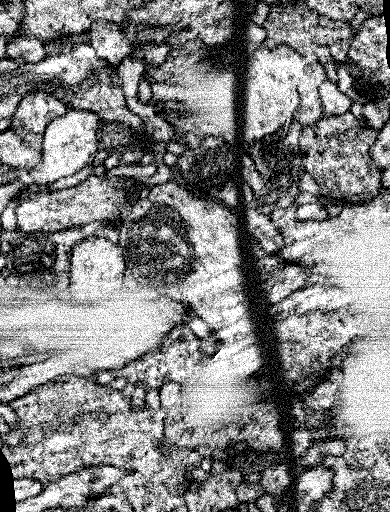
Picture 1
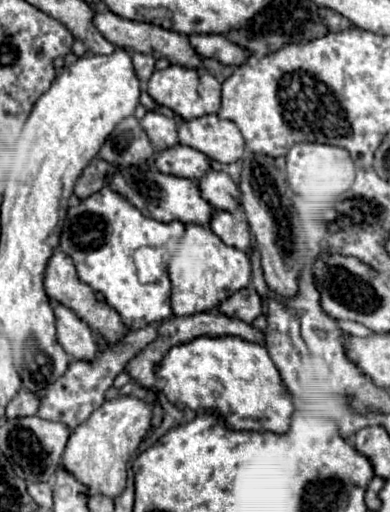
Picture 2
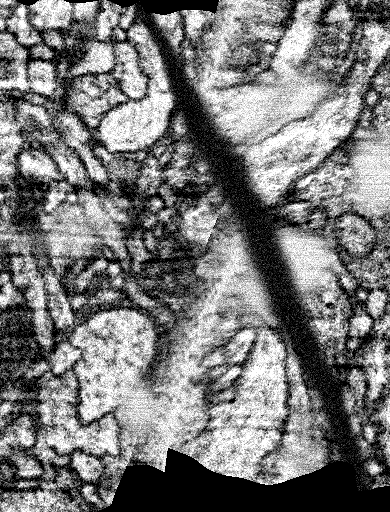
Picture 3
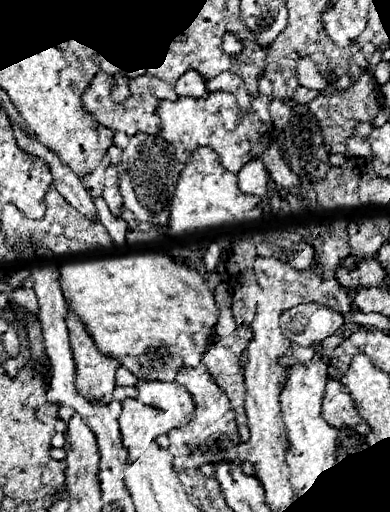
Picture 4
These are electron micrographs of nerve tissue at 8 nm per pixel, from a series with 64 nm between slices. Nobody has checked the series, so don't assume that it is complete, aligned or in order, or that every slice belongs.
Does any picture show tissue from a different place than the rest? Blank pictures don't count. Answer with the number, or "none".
2

